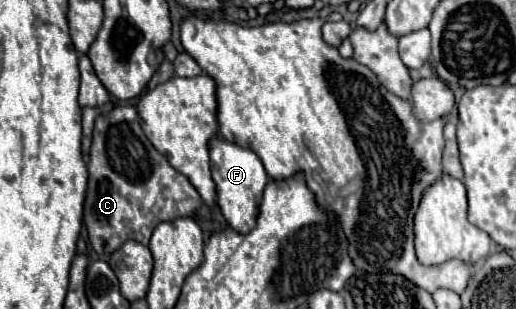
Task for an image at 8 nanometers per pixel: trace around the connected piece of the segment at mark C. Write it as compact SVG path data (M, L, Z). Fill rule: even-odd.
M117 105L95 119L87 167L89 183L83 203L83 223L91 247L99 255L111 255L129 239L147 245L155 225L173 221L175 217L193 215L203 203L189 179L175 171L167 157L145 137L133 105Z

